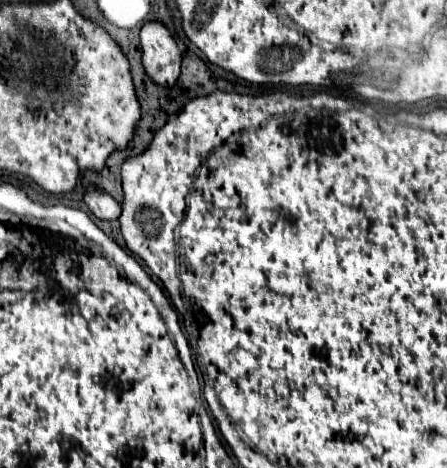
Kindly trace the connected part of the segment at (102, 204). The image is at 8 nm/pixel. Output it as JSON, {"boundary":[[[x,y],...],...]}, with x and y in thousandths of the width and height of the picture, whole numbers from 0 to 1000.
{"boundary":[[[208,395],[199,400],[199,408],[190,417],[190,434],[195,434],[199,451],[226,472],[257,472],[271,459],[271,438],[248,417],[217,408]]]}

